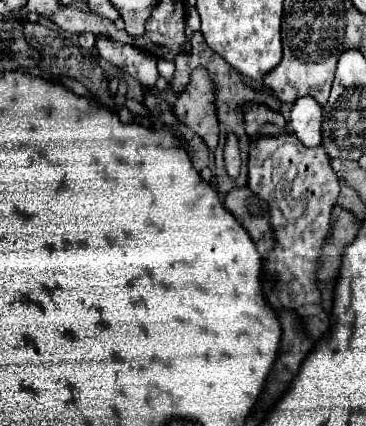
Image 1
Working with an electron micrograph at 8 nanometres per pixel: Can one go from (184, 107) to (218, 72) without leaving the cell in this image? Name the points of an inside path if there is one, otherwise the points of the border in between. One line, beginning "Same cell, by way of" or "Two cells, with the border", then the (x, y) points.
Two cells, with the border (179, 95), (187, 89), (192, 73), (198, 67), (204, 68), (214, 86), (215, 101), (213, 104), (215, 105), (215, 114), (217, 115), (220, 129)

